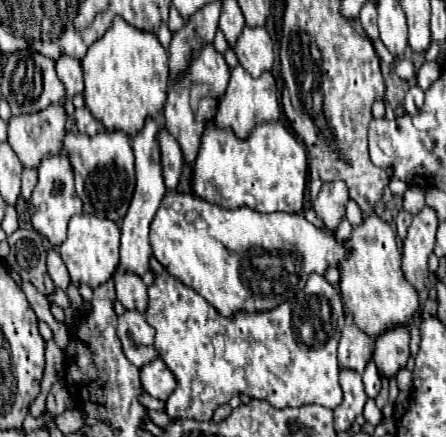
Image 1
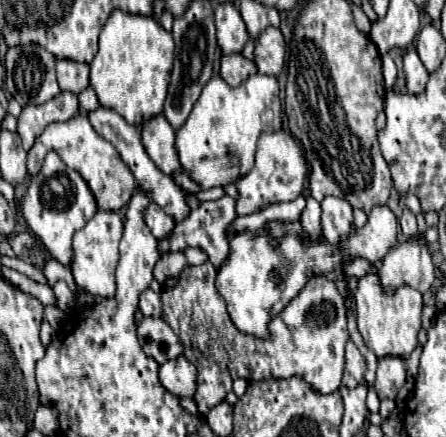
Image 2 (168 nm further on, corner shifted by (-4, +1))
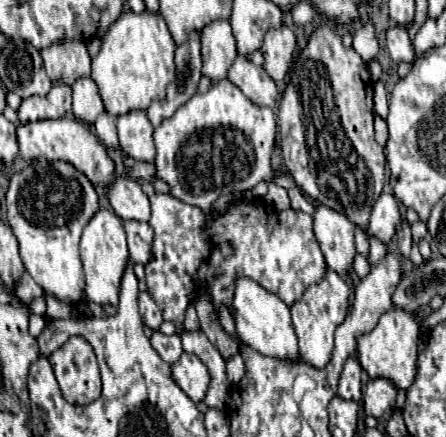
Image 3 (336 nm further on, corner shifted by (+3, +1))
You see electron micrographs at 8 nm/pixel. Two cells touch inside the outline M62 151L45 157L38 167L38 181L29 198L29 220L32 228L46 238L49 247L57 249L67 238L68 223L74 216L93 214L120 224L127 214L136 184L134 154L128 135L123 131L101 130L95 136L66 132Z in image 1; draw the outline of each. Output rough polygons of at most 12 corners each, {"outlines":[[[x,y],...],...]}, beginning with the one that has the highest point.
{"outlines":[[[123,131],[66,132],[84,214],[120,224],[136,184]],[[63,152],[39,164],[30,224],[57,249],[84,214]]]}

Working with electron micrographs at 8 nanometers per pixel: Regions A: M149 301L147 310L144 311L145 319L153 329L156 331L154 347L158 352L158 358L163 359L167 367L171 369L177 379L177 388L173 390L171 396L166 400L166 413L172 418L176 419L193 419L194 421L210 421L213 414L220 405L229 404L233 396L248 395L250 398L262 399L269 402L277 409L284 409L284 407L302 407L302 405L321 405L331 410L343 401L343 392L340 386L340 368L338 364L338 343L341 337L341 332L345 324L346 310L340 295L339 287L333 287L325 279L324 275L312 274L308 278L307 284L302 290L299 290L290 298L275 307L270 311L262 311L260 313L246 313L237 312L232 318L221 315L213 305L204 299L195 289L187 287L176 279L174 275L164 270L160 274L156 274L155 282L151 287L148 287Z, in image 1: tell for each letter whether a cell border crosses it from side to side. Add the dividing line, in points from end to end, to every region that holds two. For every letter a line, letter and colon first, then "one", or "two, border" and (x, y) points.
A: one

